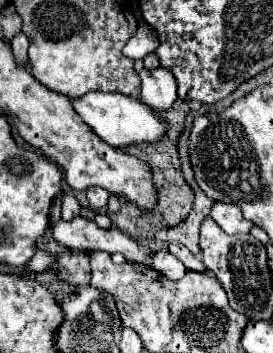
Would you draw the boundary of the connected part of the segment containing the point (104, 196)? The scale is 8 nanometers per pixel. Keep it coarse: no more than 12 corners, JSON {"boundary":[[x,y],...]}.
{"boundary":[[90,187],[86,197],[92,209],[104,211],[110,193]]}

